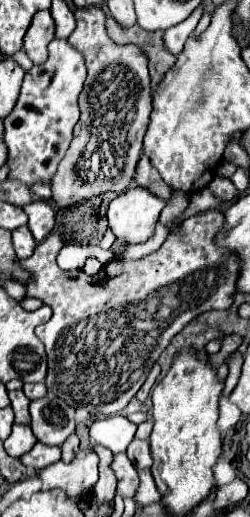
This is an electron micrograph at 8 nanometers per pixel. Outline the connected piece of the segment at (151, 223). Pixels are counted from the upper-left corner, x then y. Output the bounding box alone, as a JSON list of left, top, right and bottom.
[108,187,164,245]

